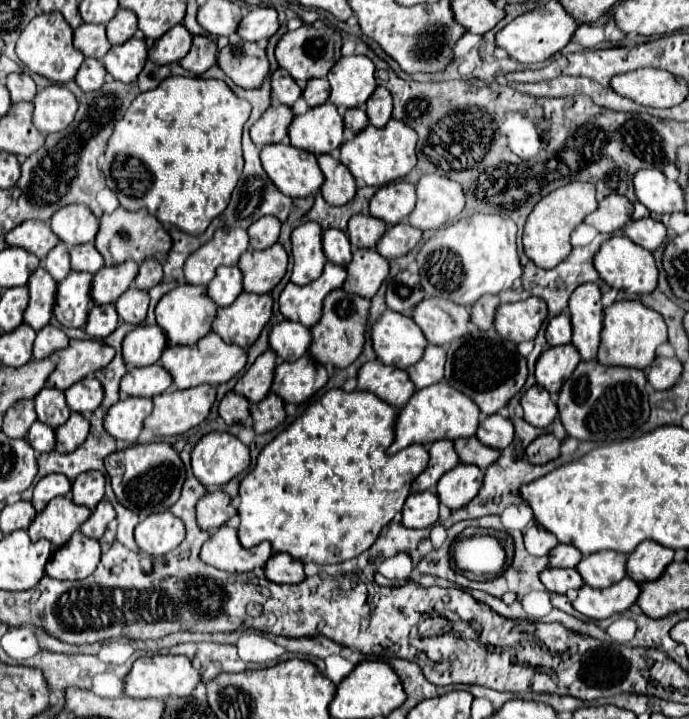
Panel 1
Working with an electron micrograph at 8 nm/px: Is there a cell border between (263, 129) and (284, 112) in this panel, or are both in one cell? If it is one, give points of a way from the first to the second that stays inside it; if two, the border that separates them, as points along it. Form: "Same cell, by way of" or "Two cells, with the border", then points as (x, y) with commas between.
Same cell, by way of (272, 117)

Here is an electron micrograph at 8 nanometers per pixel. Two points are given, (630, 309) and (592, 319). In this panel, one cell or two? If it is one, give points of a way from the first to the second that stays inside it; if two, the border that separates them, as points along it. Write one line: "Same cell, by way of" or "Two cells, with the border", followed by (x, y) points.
Two cells, with the border (597, 359), (597, 353), (601, 342), (601, 331), (603, 328), (604, 308)

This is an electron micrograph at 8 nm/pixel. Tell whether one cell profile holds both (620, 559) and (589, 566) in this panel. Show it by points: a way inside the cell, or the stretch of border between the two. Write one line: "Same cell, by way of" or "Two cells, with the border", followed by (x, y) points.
Same cell, by way of (607, 565)

